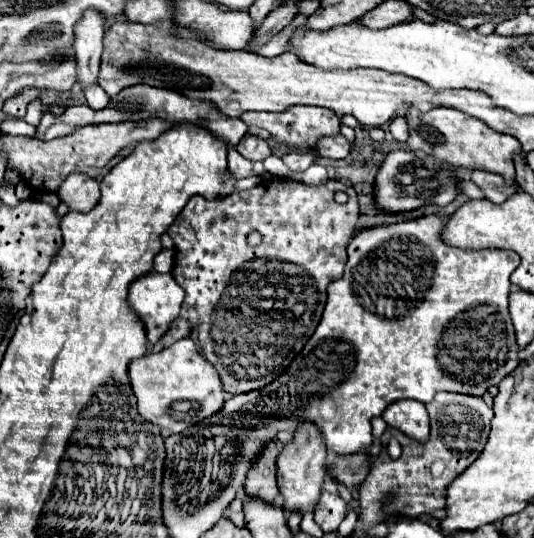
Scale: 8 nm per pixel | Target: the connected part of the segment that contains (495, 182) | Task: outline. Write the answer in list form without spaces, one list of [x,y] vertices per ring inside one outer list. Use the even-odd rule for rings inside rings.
[[[476,172],[476,186],[484,192],[484,196],[494,202],[500,204],[504,202],[510,194],[514,194],[518,190],[518,184],[514,186],[506,186],[504,180],[498,174],[488,174],[488,172]]]

